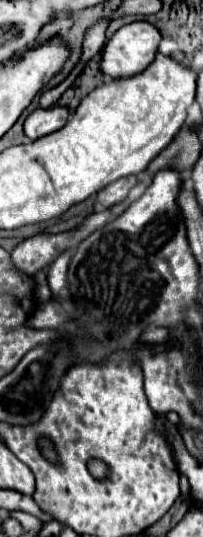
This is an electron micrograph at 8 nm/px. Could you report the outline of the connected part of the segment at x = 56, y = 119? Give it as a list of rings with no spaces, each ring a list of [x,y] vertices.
[[[51,107],[51,109],[37,109],[25,119],[25,135],[35,141],[43,135],[49,135],[61,129],[67,123],[67,109],[65,107]]]

